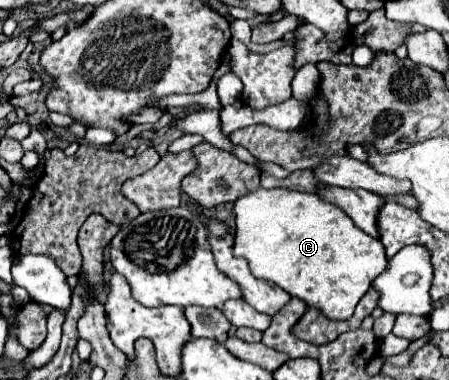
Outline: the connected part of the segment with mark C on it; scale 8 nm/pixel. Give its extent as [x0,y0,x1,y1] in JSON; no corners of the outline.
[233,188,389,320]

